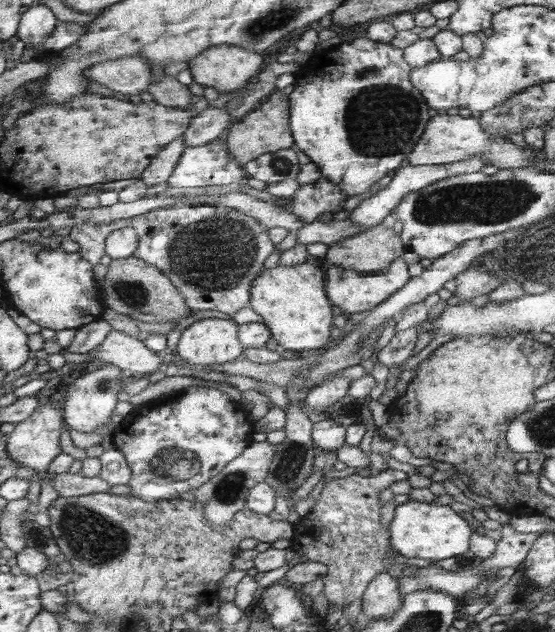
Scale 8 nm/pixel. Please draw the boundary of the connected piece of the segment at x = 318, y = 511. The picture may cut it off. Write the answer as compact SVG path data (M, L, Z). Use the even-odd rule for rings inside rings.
M388 470L376 476L338 477L328 481L311 510L303 517L295 520L296 532L290 547L295 553L304 556L306 560L320 562L329 568L329 573L323 578L325 587L323 594L331 604L343 609L347 604L360 600L372 580L381 572L388 572L388 566L396 560L390 555L391 550L398 552L392 546L389 526L382 524L382 498L380 492L384 488L403 480L402 472Z

